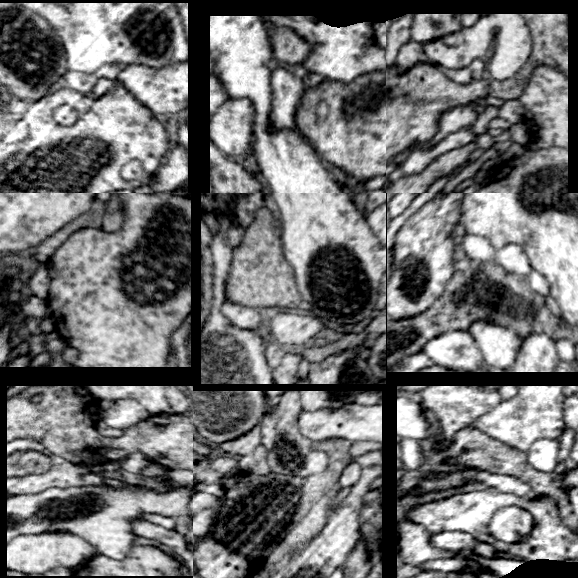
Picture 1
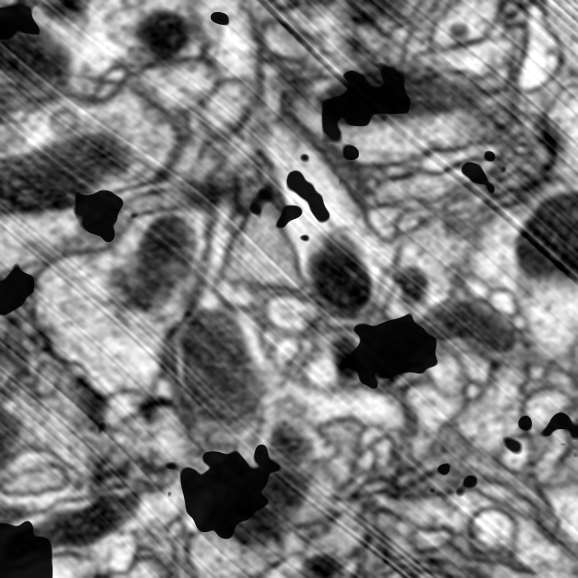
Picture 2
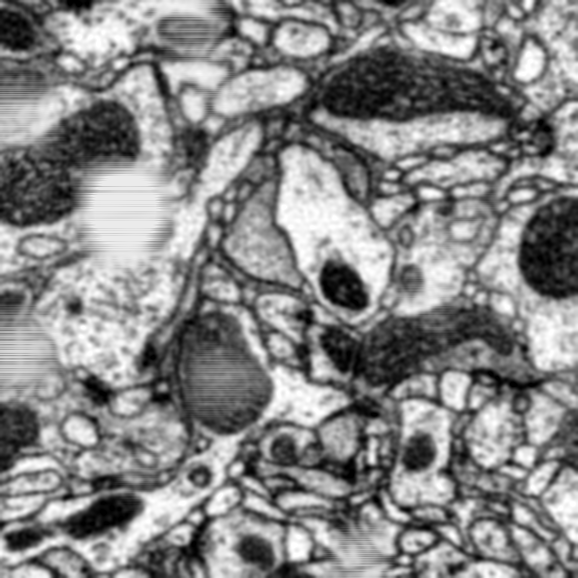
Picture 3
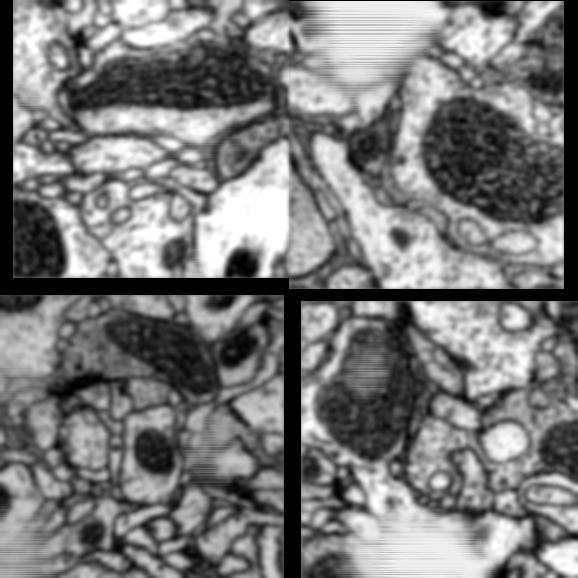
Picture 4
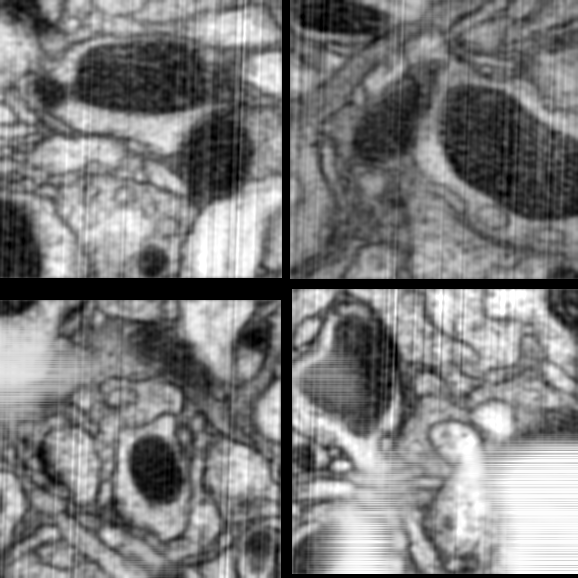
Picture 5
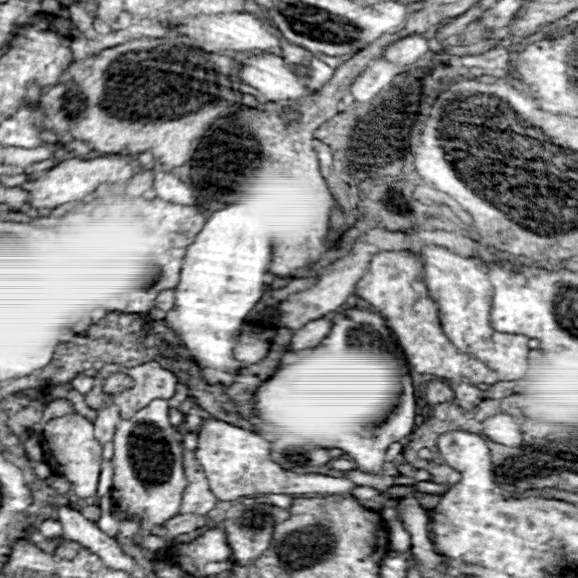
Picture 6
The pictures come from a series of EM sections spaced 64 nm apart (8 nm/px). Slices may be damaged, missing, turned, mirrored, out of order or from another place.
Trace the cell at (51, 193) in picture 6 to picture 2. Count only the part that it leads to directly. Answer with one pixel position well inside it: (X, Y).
(418, 186)

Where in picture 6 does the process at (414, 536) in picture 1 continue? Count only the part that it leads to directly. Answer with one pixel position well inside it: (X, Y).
(198, 499)

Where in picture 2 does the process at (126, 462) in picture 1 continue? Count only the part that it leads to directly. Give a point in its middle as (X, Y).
(137, 471)

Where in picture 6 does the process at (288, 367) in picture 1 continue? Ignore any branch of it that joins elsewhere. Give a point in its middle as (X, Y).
(306, 338)

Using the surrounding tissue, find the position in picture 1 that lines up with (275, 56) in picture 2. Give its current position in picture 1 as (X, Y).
(286, 63)

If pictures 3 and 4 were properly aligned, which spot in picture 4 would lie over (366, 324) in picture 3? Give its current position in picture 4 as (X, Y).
(203, 330)

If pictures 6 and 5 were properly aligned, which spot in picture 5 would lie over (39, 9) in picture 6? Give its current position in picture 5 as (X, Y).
(4, 1)

